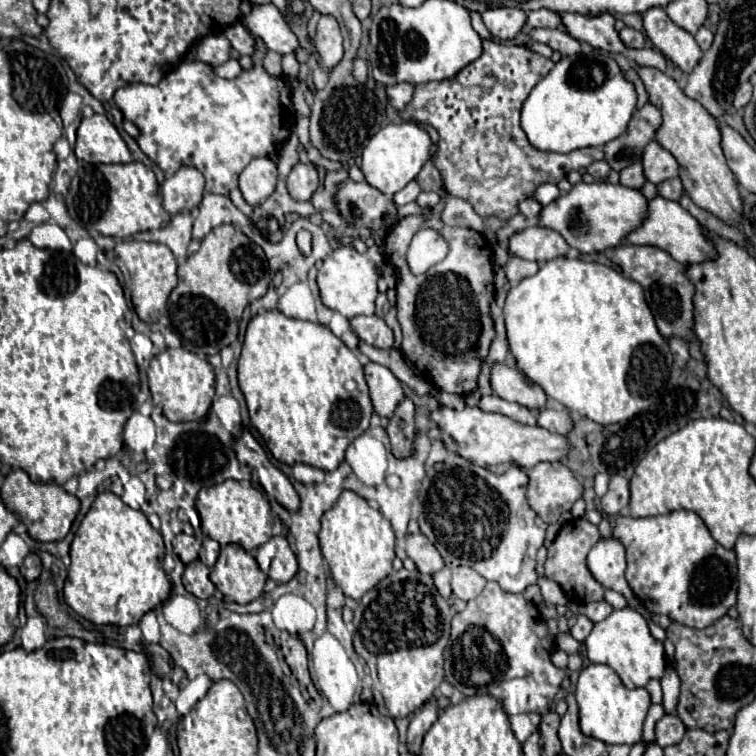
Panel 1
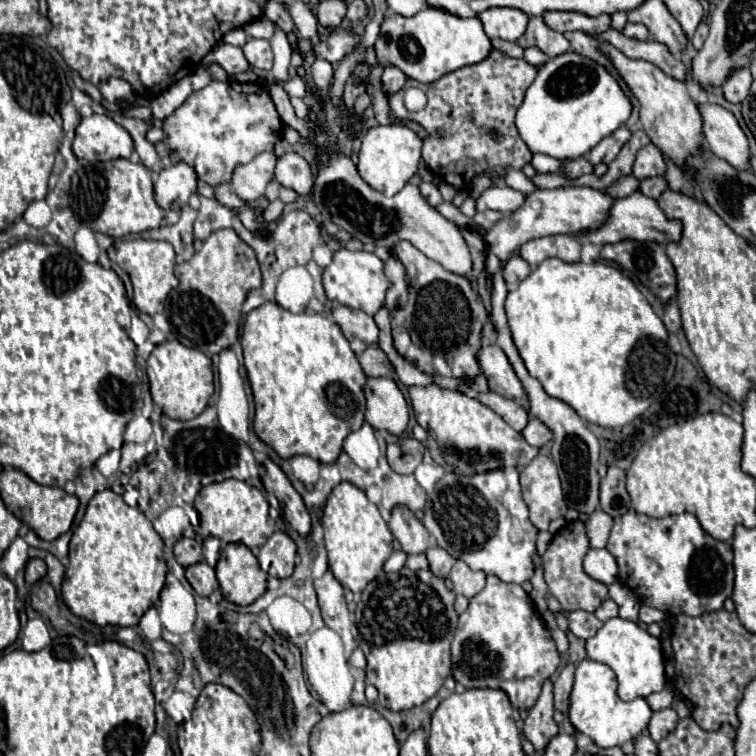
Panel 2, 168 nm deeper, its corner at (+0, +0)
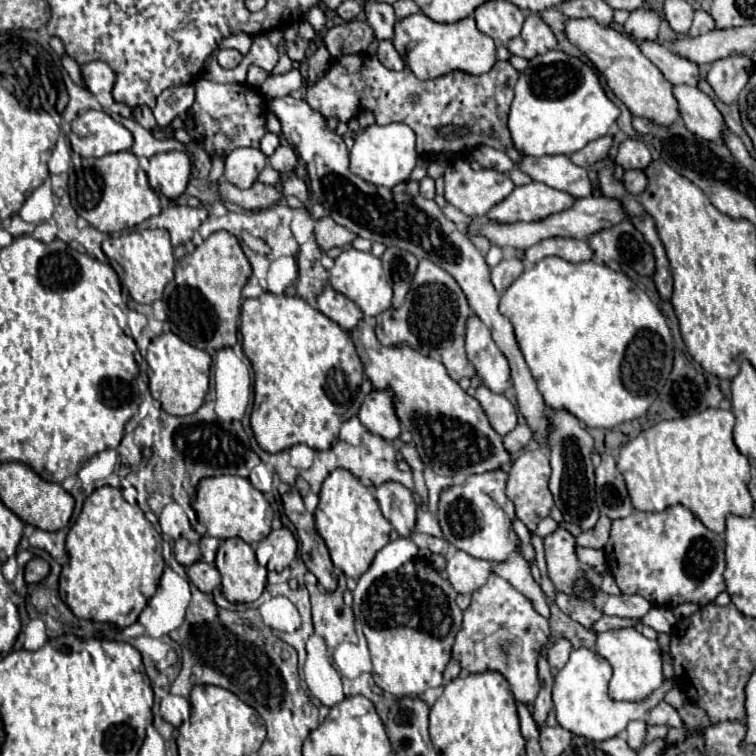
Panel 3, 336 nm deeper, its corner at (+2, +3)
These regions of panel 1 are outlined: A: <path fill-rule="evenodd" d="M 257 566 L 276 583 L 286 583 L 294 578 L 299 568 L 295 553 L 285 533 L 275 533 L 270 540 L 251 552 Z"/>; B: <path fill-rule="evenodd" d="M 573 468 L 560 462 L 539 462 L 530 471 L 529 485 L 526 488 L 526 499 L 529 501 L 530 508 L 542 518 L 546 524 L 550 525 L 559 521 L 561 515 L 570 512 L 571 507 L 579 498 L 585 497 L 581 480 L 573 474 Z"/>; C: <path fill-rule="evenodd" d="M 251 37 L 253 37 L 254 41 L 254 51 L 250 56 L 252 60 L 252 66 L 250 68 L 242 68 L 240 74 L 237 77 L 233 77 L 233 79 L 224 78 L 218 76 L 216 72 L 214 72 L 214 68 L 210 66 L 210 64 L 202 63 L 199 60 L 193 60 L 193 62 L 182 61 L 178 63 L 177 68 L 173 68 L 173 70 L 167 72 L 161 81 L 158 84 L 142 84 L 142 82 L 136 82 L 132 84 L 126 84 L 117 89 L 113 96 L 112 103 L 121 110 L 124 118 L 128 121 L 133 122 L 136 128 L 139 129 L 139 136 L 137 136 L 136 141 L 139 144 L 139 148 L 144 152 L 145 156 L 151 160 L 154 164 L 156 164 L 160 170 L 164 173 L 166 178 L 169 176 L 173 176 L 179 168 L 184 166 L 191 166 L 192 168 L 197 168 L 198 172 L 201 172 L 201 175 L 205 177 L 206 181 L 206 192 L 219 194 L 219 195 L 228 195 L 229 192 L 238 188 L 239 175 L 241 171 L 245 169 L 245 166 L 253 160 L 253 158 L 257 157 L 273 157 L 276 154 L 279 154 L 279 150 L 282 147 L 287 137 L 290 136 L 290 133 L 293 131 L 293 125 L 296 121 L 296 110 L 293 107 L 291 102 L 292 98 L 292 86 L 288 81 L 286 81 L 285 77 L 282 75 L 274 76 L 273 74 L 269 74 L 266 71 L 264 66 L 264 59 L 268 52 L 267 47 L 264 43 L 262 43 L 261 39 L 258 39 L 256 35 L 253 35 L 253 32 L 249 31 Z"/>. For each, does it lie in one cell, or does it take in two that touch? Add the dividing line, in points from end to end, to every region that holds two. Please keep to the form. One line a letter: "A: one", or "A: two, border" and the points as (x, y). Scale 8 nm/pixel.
A: one
B: one
C: one

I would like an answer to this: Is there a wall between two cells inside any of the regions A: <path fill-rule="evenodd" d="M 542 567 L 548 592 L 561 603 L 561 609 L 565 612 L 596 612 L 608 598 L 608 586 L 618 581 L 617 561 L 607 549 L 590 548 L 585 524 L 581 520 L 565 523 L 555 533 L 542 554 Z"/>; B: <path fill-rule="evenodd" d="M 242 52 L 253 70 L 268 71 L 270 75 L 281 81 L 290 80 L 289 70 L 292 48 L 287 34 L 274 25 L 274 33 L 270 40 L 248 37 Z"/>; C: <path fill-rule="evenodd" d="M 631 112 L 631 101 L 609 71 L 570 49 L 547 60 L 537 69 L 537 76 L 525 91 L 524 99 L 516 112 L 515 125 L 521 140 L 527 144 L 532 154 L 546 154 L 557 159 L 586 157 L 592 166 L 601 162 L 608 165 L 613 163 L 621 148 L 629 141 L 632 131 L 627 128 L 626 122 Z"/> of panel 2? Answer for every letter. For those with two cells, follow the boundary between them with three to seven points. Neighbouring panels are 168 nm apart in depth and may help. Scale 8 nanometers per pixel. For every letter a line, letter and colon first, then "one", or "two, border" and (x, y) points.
A: two, border (590, 548), (582, 559), (583, 569), (607, 586)
B: two, border (268, 41), (273, 55), (273, 62), (269, 72)
C: two, border (625, 125), (617, 127), (602, 139), (586, 157)

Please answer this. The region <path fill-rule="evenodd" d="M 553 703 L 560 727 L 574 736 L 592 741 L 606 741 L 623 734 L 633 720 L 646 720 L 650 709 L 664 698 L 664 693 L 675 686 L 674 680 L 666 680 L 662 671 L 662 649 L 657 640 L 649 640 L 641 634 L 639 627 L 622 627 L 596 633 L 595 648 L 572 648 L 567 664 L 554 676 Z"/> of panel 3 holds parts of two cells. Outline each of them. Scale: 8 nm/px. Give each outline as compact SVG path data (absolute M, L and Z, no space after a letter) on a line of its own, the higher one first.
M622 627L596 633L594 650L611 665L612 677L608 684L611 699L625 702L645 700L666 681L662 671L662 649L659 642L644 637L639 627Z
M579 647L572 648L567 664L557 673L553 687L553 703L556 719L560 727L567 729L574 736L586 737L592 741L606 741L623 734L633 720L646 720L650 709L656 707L664 698L664 693L675 686L674 680L666 680L661 688L656 689L645 700L625 702L611 699L608 684L612 677L611 665L596 650Z

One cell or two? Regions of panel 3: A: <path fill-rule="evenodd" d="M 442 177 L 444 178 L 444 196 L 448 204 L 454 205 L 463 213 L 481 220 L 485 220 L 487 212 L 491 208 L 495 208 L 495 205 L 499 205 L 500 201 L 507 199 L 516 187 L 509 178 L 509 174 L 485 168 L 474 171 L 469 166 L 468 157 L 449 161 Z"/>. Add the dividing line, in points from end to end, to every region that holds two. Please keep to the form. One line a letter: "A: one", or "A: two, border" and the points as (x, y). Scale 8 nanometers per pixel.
A: one

